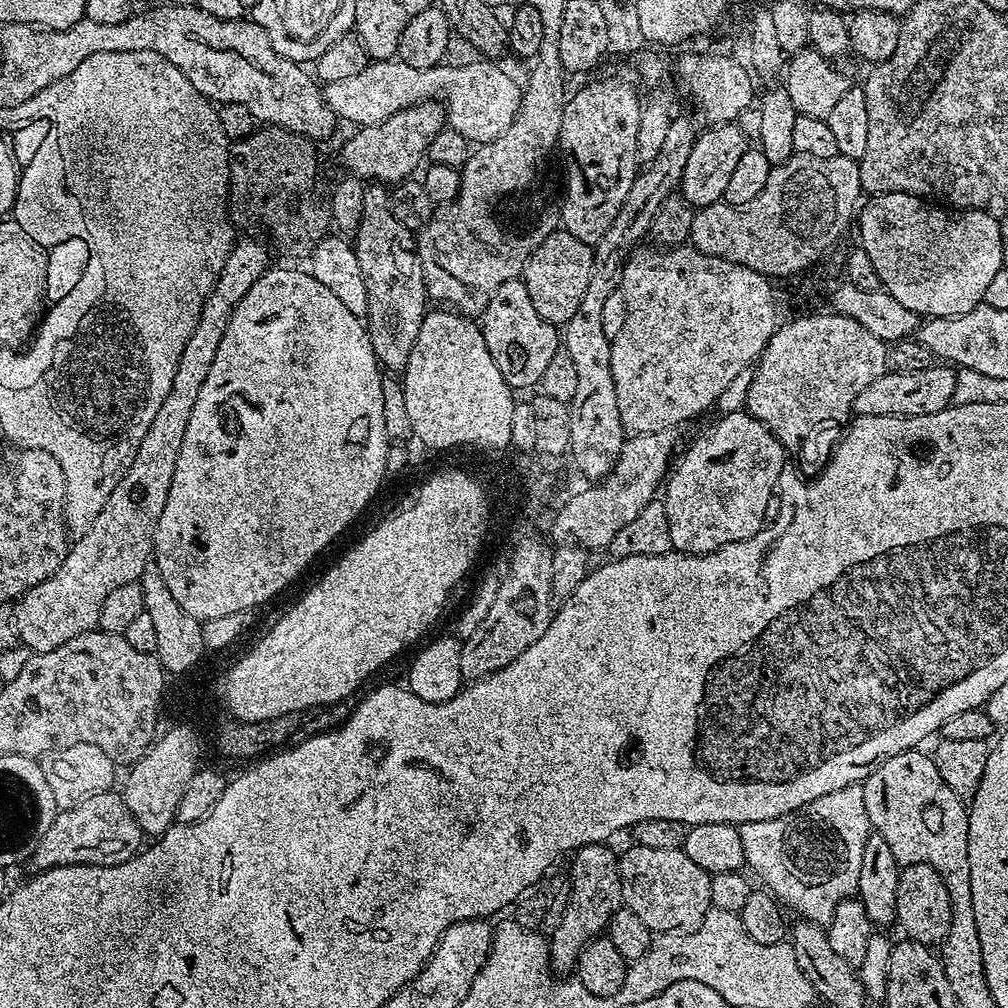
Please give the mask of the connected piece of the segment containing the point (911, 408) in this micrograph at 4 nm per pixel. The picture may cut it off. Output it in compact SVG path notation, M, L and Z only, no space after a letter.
M940 362L922 370L883 372L858 393L858 398L854 398L853 413L856 416L925 416L940 412L952 404L956 373L955 367Z

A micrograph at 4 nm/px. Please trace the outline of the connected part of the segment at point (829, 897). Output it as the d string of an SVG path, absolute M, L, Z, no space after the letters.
M863 783L851 784L842 790L834 790L830 794L826 794L822 798L818 798L814 802L805 804L803 808L787 812L785 816L779 816L773 820L759 820L758 822L750 822L749 824L739 825L740 833L742 834L742 844L744 846L744 859L747 865L756 870L757 874L765 880L767 891L777 897L781 905L793 908L797 913L797 917L811 920L813 924L827 926L832 921L837 906L842 901L849 899L856 892L858 886L858 874L862 874L862 850L866 850L866 842L870 835L870 825L868 823L868 815L866 814L866 798L864 797Z

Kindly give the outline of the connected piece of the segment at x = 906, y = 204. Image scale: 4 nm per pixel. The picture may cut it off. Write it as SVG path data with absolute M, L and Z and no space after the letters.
M906 192L875 193L867 200L861 207L861 214L859 211L856 224L860 226L861 247L870 254L885 291L910 310L927 317L964 315L982 303L987 284L1006 264L1004 236L996 221L999 219L993 213L949 210Z

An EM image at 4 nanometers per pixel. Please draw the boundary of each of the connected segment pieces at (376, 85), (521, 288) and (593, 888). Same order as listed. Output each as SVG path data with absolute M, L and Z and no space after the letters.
M476 58L473 64L464 64L461 68L451 68L447 62L430 68L415 68L395 59L372 60L358 74L343 82L324 84L322 91L328 108L334 110L338 118L348 116L352 126L383 124L394 113L412 104L421 104L424 100L439 101L441 92L446 101L447 127L479 146L506 134L519 114L521 85L516 85L500 66L484 58Z
M523 279L502 282L498 290L494 290L494 298L486 306L484 315L479 317L480 333L486 342L486 350L490 350L490 358L494 358L494 366L502 370L502 378L506 378L509 388L519 390L539 385L542 373L546 371L546 365L550 358L554 358L556 352L561 351L562 336L557 325L546 322L538 310L534 310L534 302L530 302L530 292L526 290Z
M607 843L591 844L576 849L572 860L572 889L566 892L564 913L548 940L548 963L556 974L573 971L585 946L608 927L608 919L622 907L624 895L620 881L620 861L617 849Z

